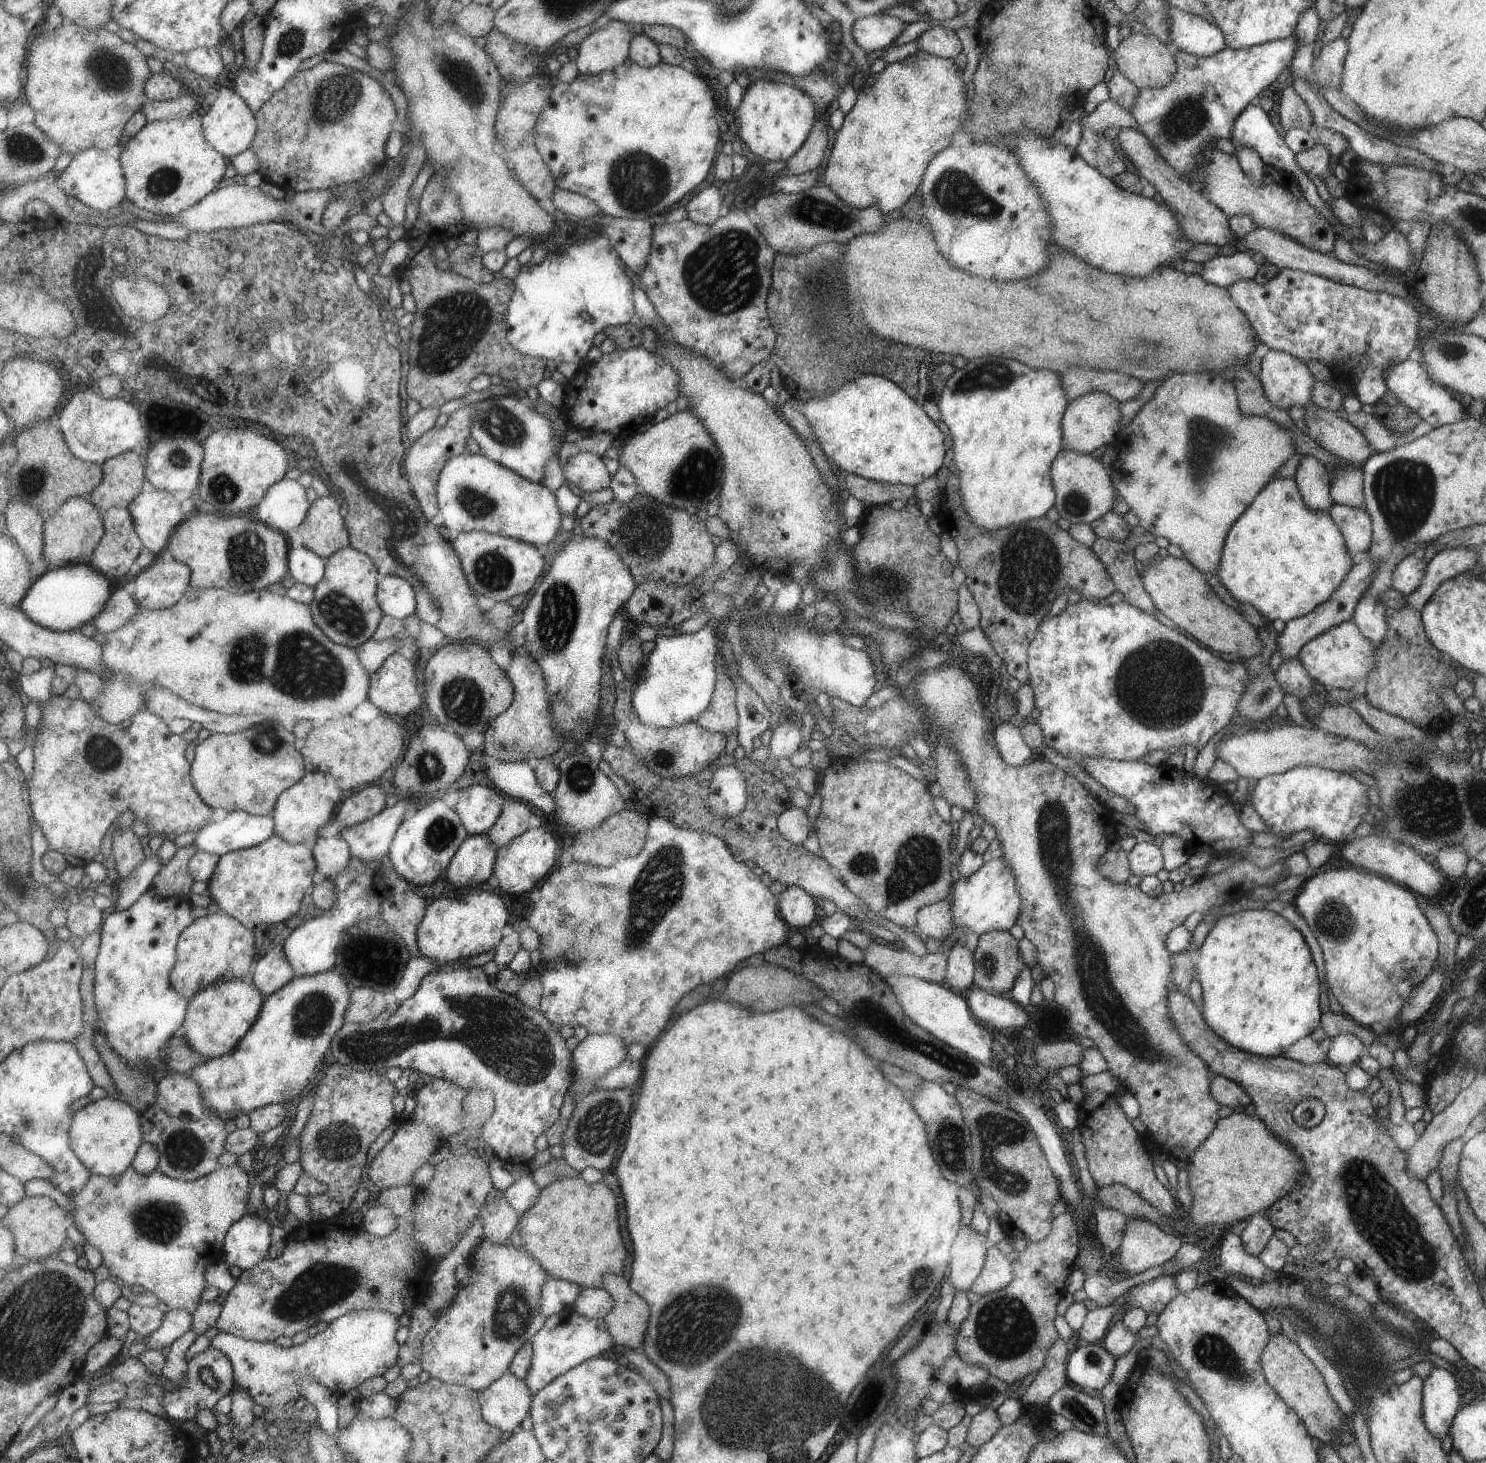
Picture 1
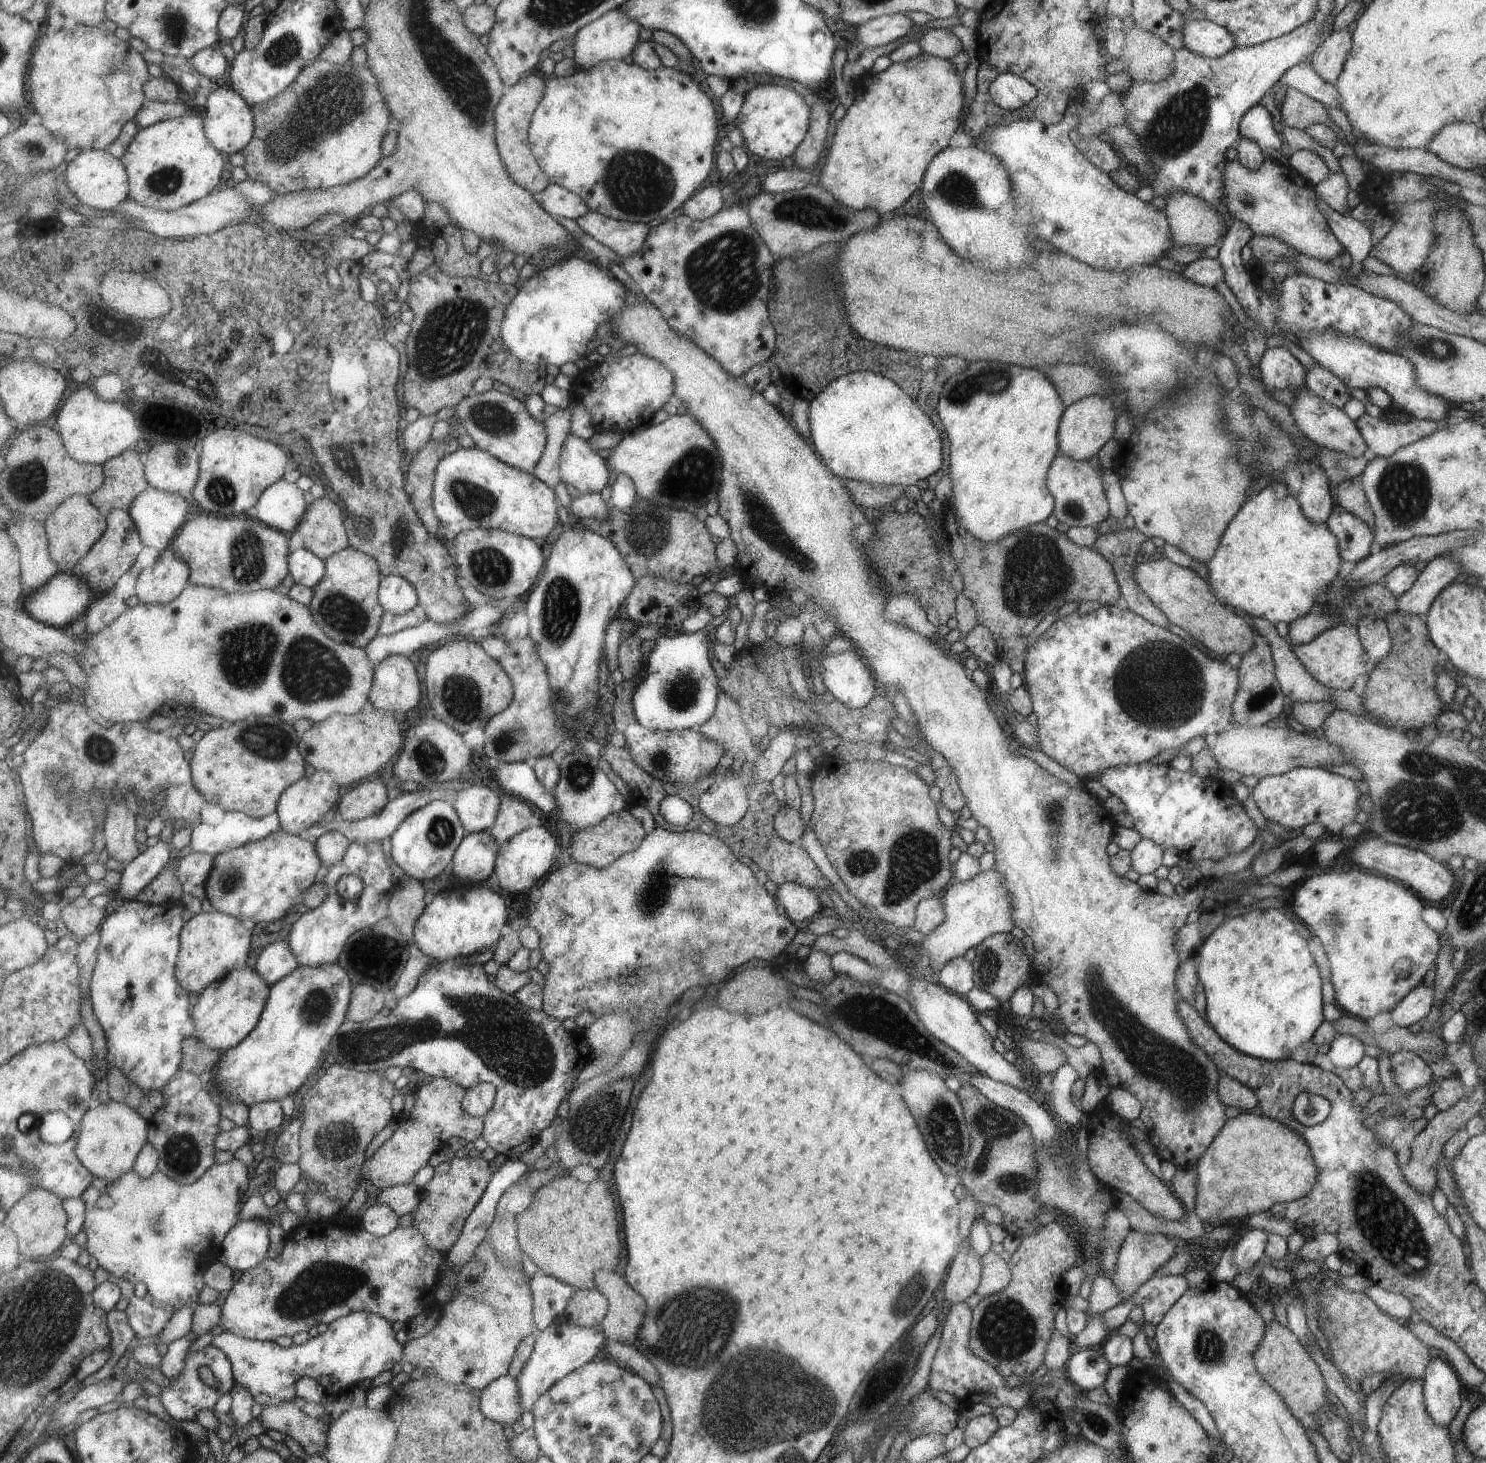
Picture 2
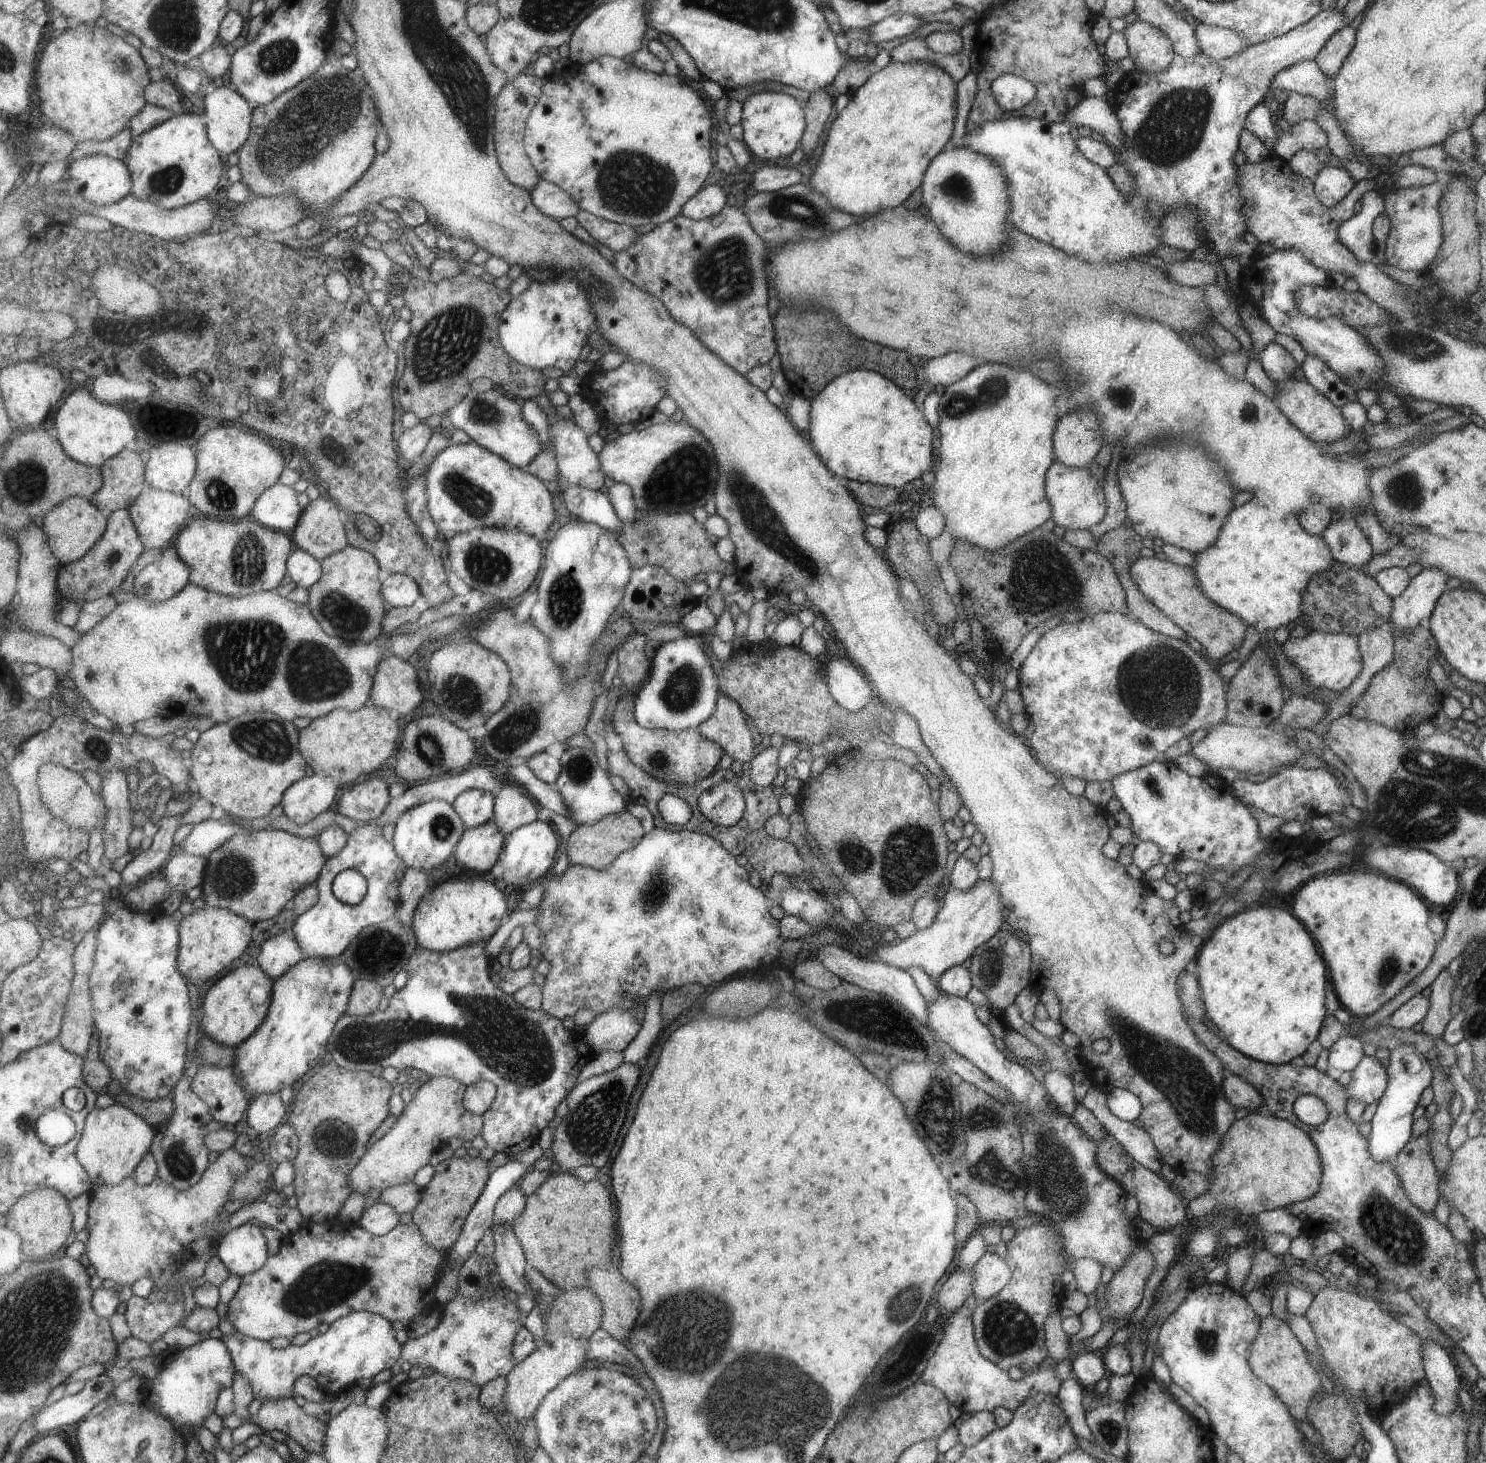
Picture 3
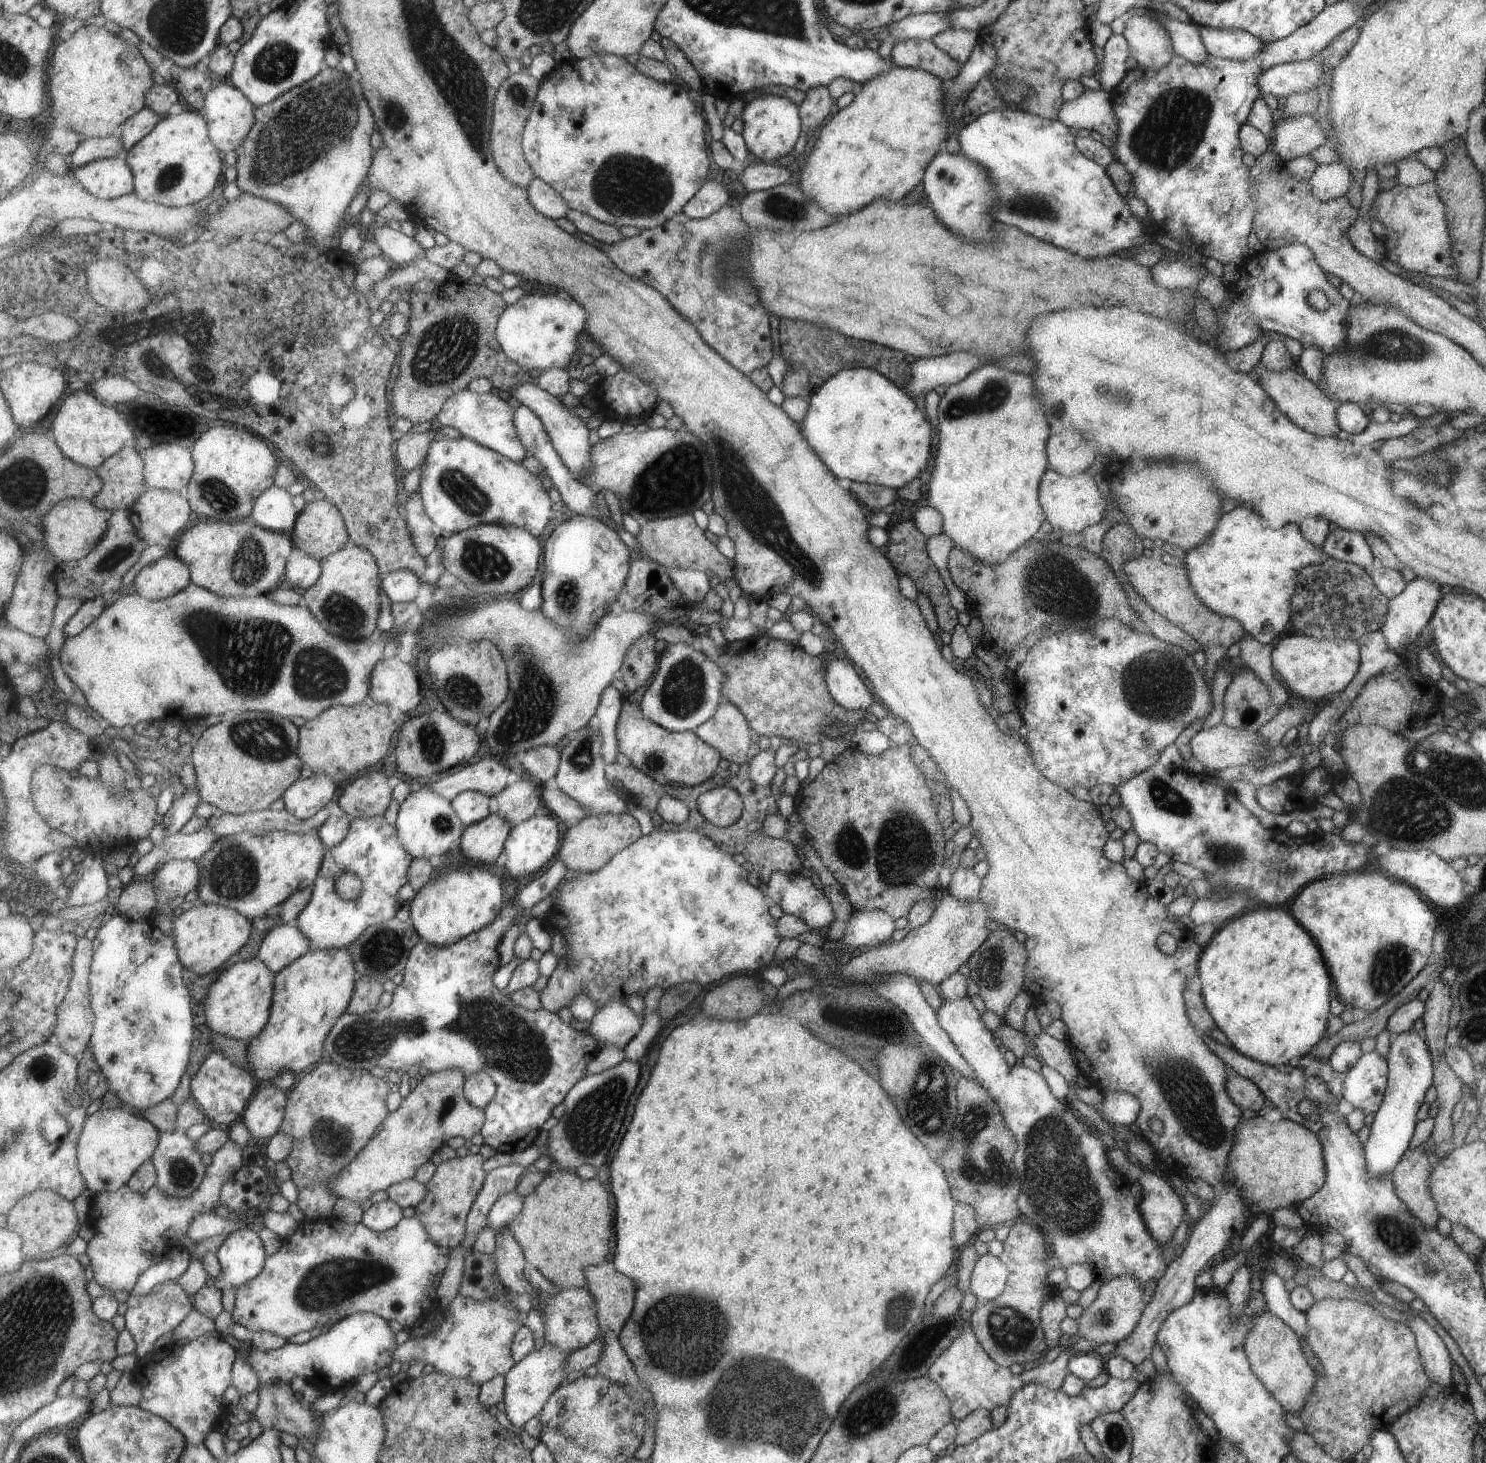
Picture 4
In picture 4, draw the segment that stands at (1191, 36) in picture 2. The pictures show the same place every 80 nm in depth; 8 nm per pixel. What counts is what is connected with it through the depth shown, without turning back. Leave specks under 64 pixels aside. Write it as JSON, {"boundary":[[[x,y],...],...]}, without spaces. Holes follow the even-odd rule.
{"boundary":[[[1199,26],[1199,35],[1208,55],[1219,59],[1246,60],[1265,48],[1265,42],[1238,29]]]}

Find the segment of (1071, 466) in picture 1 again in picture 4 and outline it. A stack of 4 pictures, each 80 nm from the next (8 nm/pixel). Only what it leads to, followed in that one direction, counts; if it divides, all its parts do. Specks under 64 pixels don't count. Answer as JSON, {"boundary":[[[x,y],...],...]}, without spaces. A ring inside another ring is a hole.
{"boundary":[[[1049,470],[1040,479],[1039,500],[1047,522],[1054,531],[1057,530],[1063,535],[1081,533],[1089,526],[1099,523],[1106,502],[1101,498],[1093,478],[1089,478],[1084,471],[1069,476],[1055,470]]]}

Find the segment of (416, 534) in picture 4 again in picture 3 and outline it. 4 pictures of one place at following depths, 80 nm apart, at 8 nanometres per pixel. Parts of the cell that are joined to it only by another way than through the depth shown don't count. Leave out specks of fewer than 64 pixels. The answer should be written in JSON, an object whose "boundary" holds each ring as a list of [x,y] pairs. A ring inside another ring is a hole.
{"boundary":[[[427,470],[422,475],[417,475],[408,484],[406,497],[408,498],[409,514],[420,526],[422,536],[429,546],[435,544],[440,527],[435,522],[428,505],[428,478]]]}

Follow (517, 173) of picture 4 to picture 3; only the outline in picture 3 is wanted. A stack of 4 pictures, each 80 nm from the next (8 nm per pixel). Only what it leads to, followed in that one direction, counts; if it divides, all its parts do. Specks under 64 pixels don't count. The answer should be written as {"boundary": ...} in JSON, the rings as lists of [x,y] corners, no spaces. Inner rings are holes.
{"boundary":[[[526,71],[509,81],[497,99],[496,149],[500,158],[500,165],[513,184],[519,185],[529,192],[534,191],[543,181],[540,172],[526,150],[525,137],[529,117],[532,116],[532,110],[540,101],[545,83],[546,79],[534,76],[531,71]]]}

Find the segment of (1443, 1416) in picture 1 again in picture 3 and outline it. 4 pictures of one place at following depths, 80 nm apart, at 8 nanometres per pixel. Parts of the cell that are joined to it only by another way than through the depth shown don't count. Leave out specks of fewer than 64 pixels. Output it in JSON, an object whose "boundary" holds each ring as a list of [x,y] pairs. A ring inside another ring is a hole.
{"boundary":[[[1422,1340],[1421,1358],[1424,1364],[1424,1379],[1429,1382],[1432,1396],[1435,1398],[1433,1412],[1449,1416],[1457,1408],[1457,1390],[1459,1378],[1451,1364],[1450,1353],[1437,1342]]]}

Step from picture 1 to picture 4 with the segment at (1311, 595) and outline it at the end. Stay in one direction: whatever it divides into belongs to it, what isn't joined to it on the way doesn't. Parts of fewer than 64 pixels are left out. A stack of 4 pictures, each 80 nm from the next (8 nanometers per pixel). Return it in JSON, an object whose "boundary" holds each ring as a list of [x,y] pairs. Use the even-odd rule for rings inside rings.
{"boundary":[[[1241,506],[1223,514],[1212,534],[1201,545],[1186,551],[1182,565],[1188,571],[1188,580],[1196,598],[1205,607],[1213,614],[1236,619],[1244,628],[1244,634],[1260,644],[1268,644],[1275,636],[1280,637],[1288,632],[1288,623],[1292,619],[1291,599],[1299,571],[1321,562],[1323,556],[1321,547],[1305,540],[1295,524],[1289,523],[1279,529],[1270,528],[1259,514]]]}

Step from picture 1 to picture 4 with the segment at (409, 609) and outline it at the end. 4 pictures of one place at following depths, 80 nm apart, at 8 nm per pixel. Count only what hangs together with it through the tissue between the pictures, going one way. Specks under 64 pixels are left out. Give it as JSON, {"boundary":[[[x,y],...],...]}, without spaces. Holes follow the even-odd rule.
{"boundary":[[[395,570],[383,579],[383,590],[393,603],[412,602],[419,596],[419,576],[413,570]]]}

